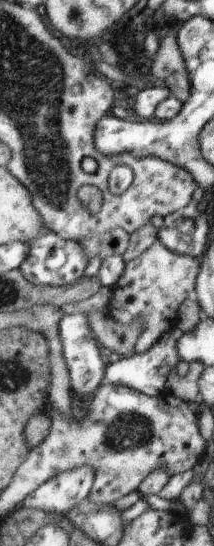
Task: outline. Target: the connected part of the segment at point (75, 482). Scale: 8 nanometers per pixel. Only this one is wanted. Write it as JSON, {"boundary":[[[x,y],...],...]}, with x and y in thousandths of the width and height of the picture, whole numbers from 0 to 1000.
{"boundary":[[[421,852],[299,863],[140,903],[107,925],[131,932],[206,932],[224,940],[299,945],[411,912],[439,881],[449,863]]]}

